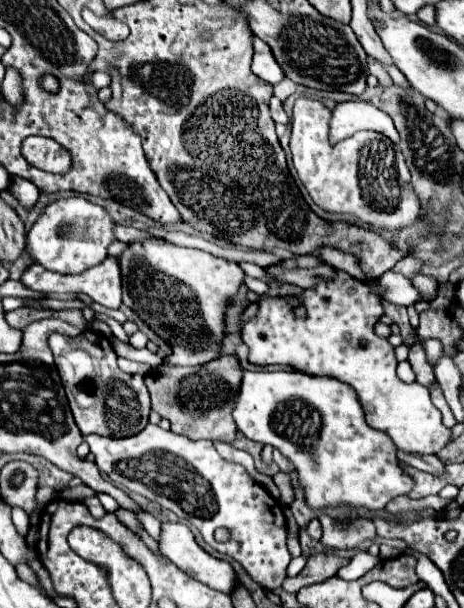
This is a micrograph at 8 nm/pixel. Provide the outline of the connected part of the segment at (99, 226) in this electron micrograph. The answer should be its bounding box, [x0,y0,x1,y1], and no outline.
[26,197,118,275]

